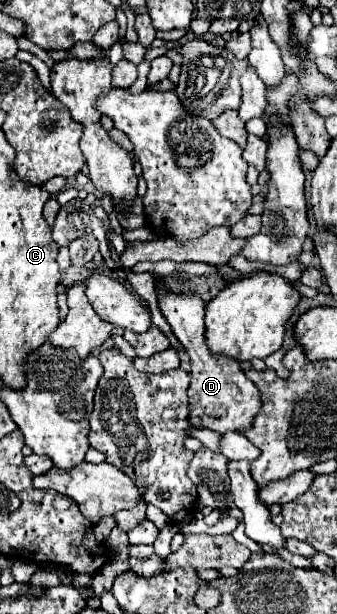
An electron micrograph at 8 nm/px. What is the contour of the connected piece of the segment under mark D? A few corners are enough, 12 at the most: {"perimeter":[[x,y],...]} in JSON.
{"perimeter":[[173,294],[157,304],[191,358],[189,422],[247,430],[261,396],[239,362],[205,344],[205,302]]}

